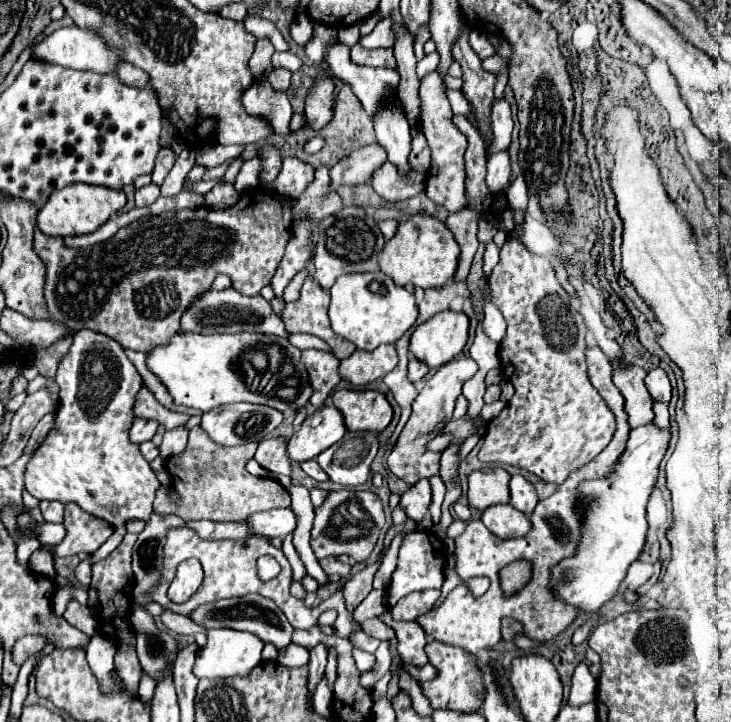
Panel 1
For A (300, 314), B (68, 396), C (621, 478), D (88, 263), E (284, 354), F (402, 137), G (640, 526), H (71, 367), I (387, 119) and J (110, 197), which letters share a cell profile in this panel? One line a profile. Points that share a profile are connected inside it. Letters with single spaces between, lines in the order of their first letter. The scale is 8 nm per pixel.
A
B H
C G
D
E
F I
J

